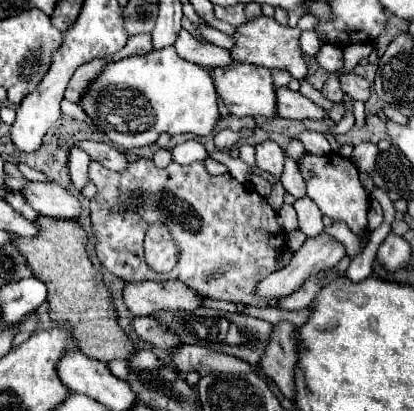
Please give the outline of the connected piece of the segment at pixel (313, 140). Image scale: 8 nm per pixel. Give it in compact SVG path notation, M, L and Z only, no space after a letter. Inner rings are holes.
M304 130L300 134L300 138L304 140L304 148L308 154L316 154L316 156L324 156L330 152L330 144L326 140L326 136L322 132L312 132L312 130Z

